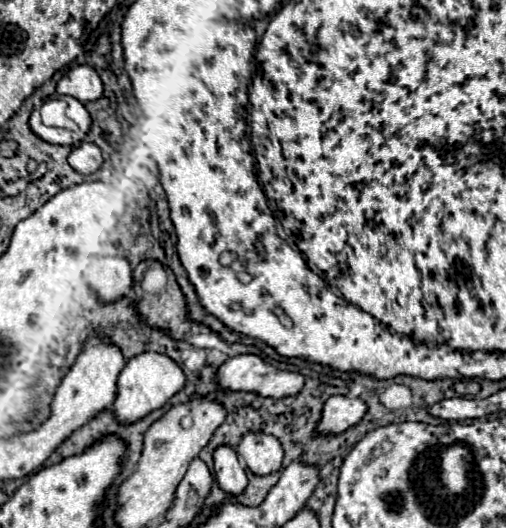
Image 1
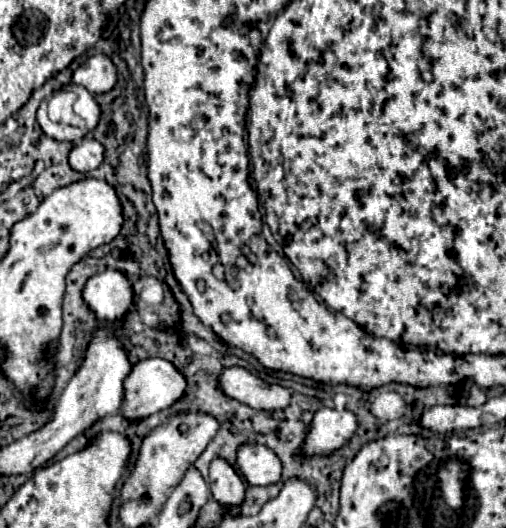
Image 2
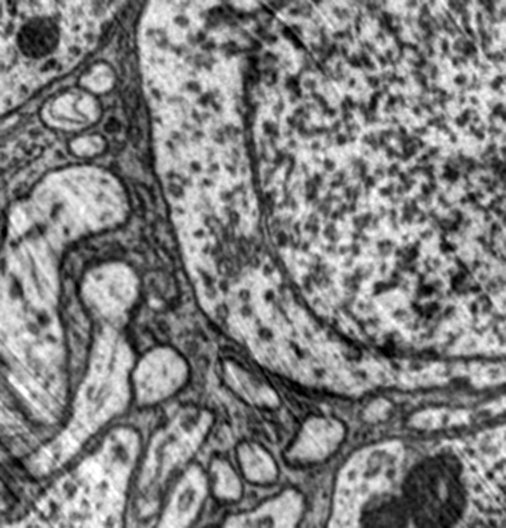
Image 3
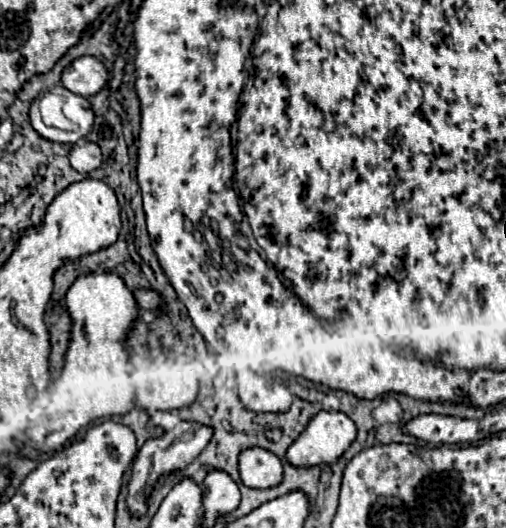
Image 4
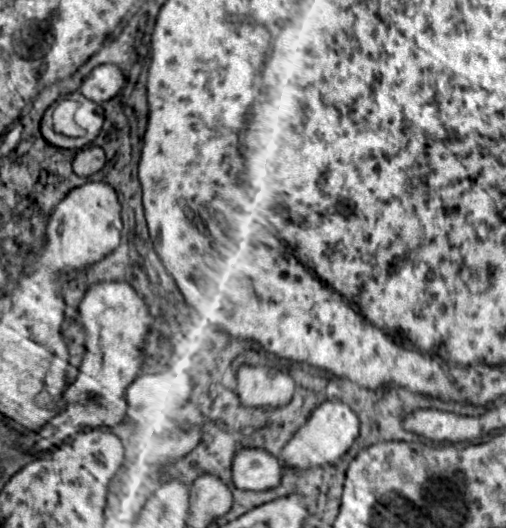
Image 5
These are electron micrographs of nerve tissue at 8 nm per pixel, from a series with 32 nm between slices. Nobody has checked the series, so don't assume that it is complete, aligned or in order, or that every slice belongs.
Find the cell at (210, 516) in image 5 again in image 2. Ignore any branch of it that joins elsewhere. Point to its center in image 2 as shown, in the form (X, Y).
(227, 489)

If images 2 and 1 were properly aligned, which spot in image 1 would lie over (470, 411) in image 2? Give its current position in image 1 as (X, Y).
(476, 404)

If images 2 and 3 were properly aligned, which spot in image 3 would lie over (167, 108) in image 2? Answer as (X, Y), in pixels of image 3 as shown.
(166, 109)

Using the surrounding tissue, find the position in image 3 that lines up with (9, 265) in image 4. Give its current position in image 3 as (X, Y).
(8, 248)

